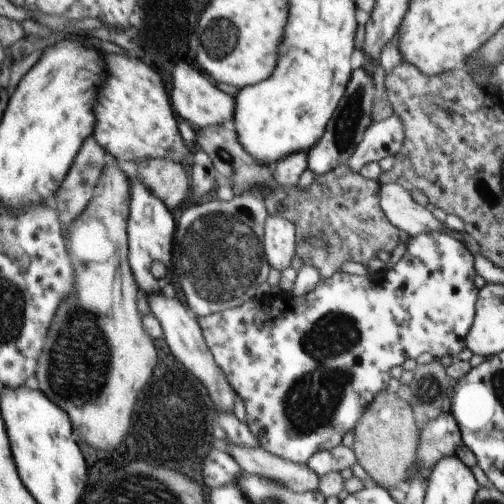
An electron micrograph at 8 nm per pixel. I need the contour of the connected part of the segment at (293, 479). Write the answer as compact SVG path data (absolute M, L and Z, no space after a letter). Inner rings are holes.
M231 443L228 452L238 462L242 471L252 476L277 480L296 494L319 490L319 476L310 470L307 464L298 464L274 456L262 447L244 448Z

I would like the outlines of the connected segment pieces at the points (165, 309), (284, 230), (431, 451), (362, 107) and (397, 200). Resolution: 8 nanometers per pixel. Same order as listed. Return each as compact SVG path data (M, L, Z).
M163 292L148 294L147 301L152 314L154 314L161 324L164 332L164 340L170 346L172 354L202 382L204 390L210 394L210 398L212 398L216 409L228 412L228 414L234 414L237 393L234 387L230 386L230 382L226 380L226 376L220 370L220 366L216 364L216 360L214 360L204 340L200 325L196 317L190 313L190 309L186 309L173 294L166 296Z
M268 215L264 223L264 250L266 260L276 270L286 270L296 254L295 226L278 215Z
M440 413L436 420L430 420L420 427L420 444L416 448L416 464L412 466L411 477L416 474L428 475L438 460L455 454L456 449L463 444L460 428L452 413Z
M363 66L352 71L350 82L346 87L346 92L334 111L332 118L326 124L326 130L320 140L308 150L308 168L315 175L326 174L334 170L337 166L347 164L348 160L354 156L358 144L362 142L362 137L366 129L372 124L372 107L375 90L375 82L371 72L366 72Z
M396 183L381 185L380 208L396 228L410 237L422 232L438 232L445 227L430 210L412 199L407 189Z

